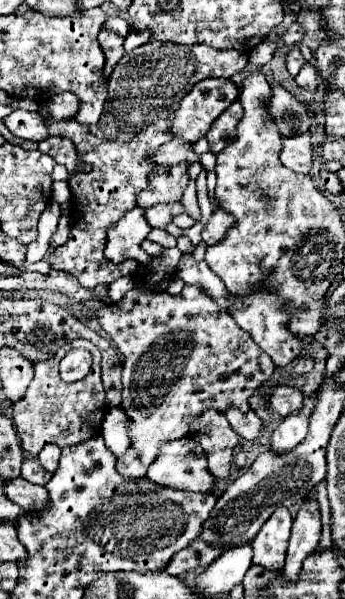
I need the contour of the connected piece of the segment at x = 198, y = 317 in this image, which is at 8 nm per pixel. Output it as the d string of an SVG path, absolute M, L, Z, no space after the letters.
M185 286L177 296L169 292L147 292L141 288L129 290L119 302L101 306L97 310L101 328L113 338L119 352L125 356L123 364L123 402L127 416L131 420L131 450L117 460L119 474L139 480L147 474L147 466L159 454L159 444L165 440L177 440L189 434L189 424L209 408L223 412L237 434L245 440L255 440L261 430L261 420L255 412L249 412L249 396L263 382L271 380L275 364L267 354L253 342L253 338L241 330L231 314L221 314L219 306L195 290L195 286Z

